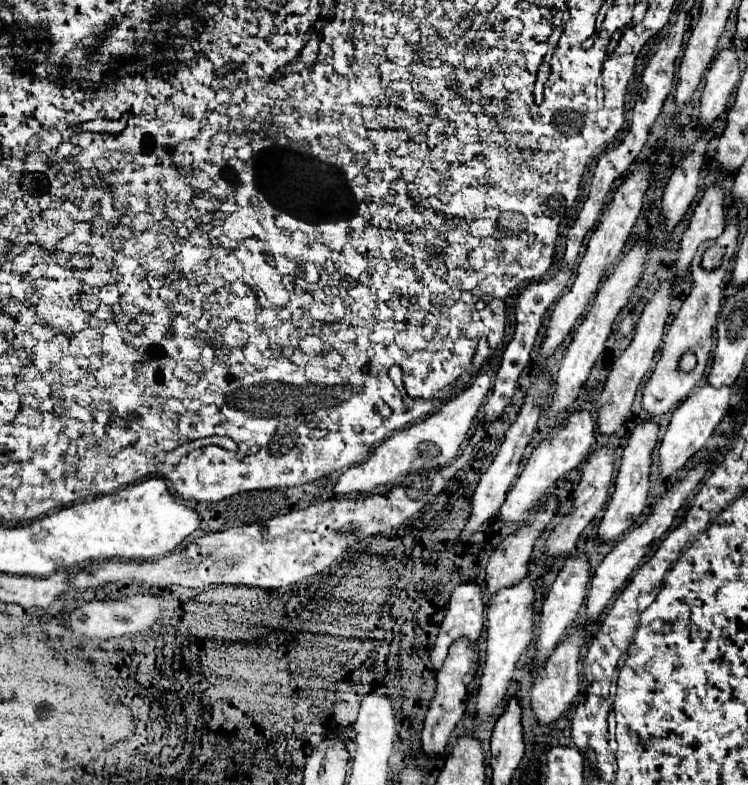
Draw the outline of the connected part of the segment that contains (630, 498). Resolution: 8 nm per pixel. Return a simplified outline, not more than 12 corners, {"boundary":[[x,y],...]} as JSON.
{"boundary":[[656,422],[638,424],[622,452],[602,542],[630,530],[646,508]]}

